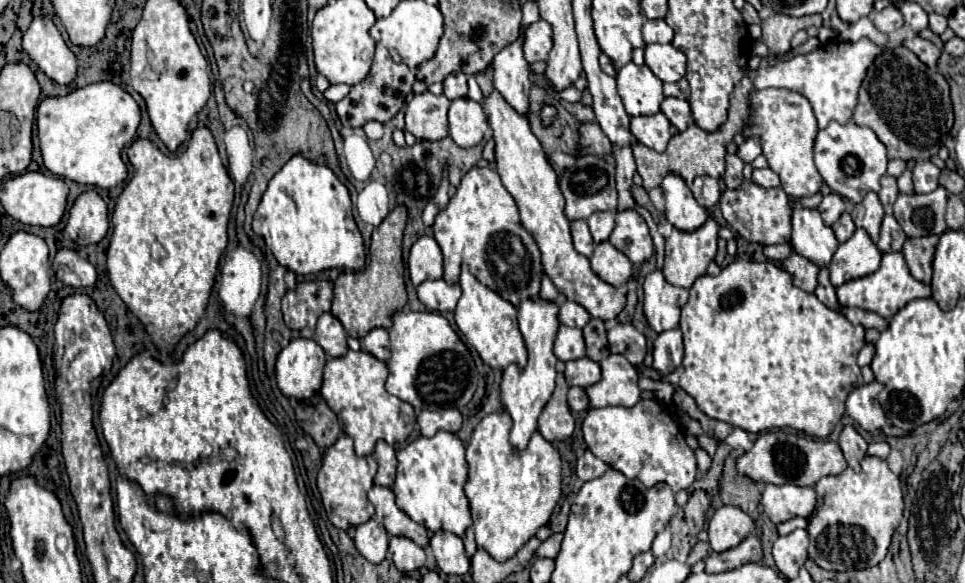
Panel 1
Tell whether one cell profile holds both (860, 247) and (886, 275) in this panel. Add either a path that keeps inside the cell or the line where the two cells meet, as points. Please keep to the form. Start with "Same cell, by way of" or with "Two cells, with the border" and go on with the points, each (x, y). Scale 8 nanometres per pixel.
Two cells, with the border (836, 287), (849, 280), (863, 278), (863, 276), (869, 276), (869, 274), (876, 272), (881, 265), (882, 255)

